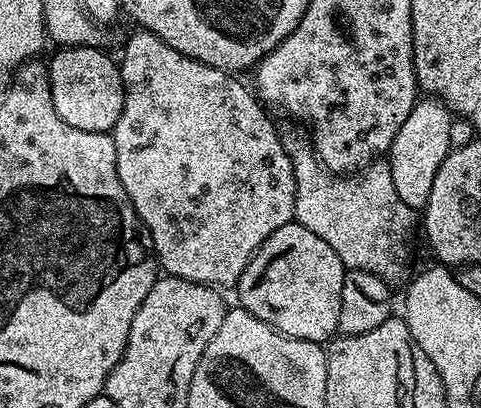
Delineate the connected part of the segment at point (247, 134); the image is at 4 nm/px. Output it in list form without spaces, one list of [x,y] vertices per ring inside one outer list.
[[[138,28],[125,41],[125,50],[119,56],[123,91],[125,92],[125,106],[111,130],[115,143],[115,163],[119,171],[119,183],[127,191],[131,203],[135,207],[137,217],[147,230],[148,240],[151,242],[153,256],[160,268],[170,277],[187,279],[191,283],[200,285],[236,286],[237,280],[243,275],[247,263],[255,255],[255,251],[271,235],[271,231],[279,231],[287,222],[294,220],[295,211],[295,175],[291,167],[291,159],[285,150],[282,134],[277,134],[273,121],[268,117],[266,106],[259,100],[256,92],[249,89],[241,81],[236,81],[232,72],[216,69],[207,63],[199,63],[179,51],[175,47],[167,47],[163,39],[159,39],[151,31]]]

